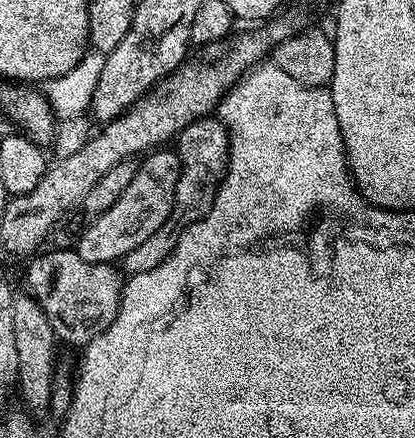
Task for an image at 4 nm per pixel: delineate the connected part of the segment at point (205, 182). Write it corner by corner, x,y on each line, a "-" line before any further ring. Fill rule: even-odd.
208,117
193,121
177,136
177,154
179,156
179,180
175,190
175,204
161,229
153,233
142,245
137,245
133,253
121,260
121,267
128,276
137,273
149,273
149,269
157,269
179,240
179,234
199,219
204,219
215,200
219,182
227,173
227,157
231,153
231,140
227,137
227,128
218,118

